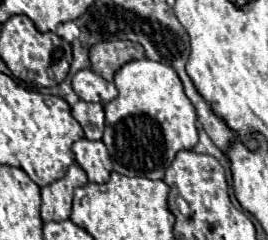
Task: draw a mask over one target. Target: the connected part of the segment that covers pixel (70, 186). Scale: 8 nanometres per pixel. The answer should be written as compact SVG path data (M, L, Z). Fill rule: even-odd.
M73 163L65 177L59 181L49 183L47 187L41 189L41 219L43 221L63 221L69 219L71 215L71 201L73 201L73 191L81 185L87 185L87 175L85 171Z

